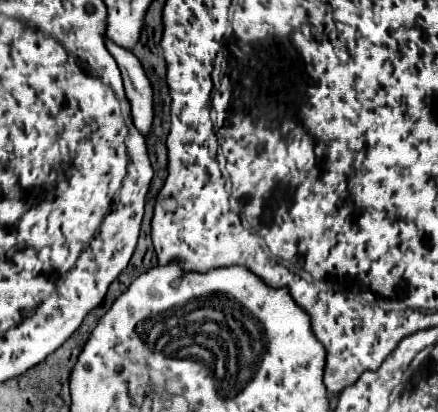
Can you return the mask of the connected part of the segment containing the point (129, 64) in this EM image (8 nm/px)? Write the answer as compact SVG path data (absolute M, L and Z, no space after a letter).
M106 41L106 47L108 47L108 51L112 53L112 57L116 59L118 67L122 71L126 97L130 99L130 105L132 105L134 125L142 135L148 135L150 127L152 127L152 119L154 119L152 85L150 85L142 65L140 65L140 61L136 59L134 53L118 47L112 41Z

